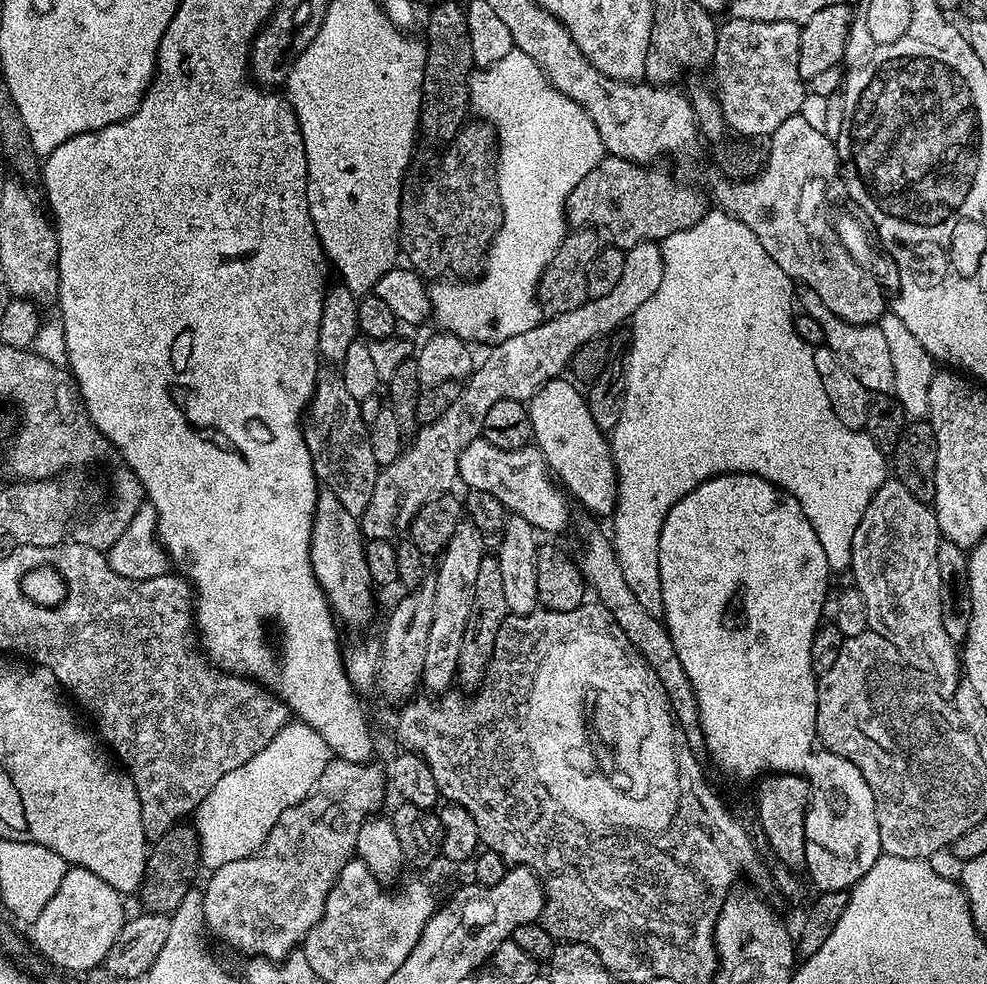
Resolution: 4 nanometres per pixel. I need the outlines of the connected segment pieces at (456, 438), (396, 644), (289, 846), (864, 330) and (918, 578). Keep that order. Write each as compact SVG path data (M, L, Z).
M653 242L651 244L640 244L636 248L629 248L625 251L626 267L622 270L622 282L610 290L610 294L605 296L594 296L589 298L582 306L578 306L569 312L555 313L552 320L545 319L539 324L535 324L526 334L514 334L514 338L506 338L501 344L495 345L492 352L484 361L475 365L472 375L465 381L461 390L461 396L444 414L440 420L433 424L423 425L415 433L416 441L409 443L401 452L400 456L389 464L383 465L377 471L376 485L374 494L370 498L370 506L366 506L364 515L359 517L360 530L364 534L365 541L369 540L392 540L395 532L409 531L413 520L419 517L420 511L425 506L431 505L439 496L447 496L453 491L452 487L457 487L460 479L460 470L458 468L458 458L462 450L470 442L481 437L484 428L486 414L490 412L495 403L512 400L520 403L531 401L542 385L546 382L557 379L560 372L571 365L574 354L586 342L591 340L604 340L608 335L619 326L620 323L631 321L632 315L649 298L654 298L658 286L662 286L662 274L664 273L664 259L660 253L660 244Z
M425 582L418 588L403 593L405 596L392 608L388 625L384 628L384 641L379 641L380 667L378 689L388 700L407 702L417 695L426 666L426 645L430 638L430 626L434 623L435 583Z
M339 758L329 760L326 770L322 770L322 778L316 785L314 791L311 792L302 802L298 802L294 806L290 806L282 814L282 818L278 818L278 822L274 822L274 830L270 830L270 834L266 838L264 847L256 853L255 856L247 856L246 858L238 858L238 862L226 862L226 866L218 866L211 869L208 885L203 885L204 893L204 923L207 931L212 932L224 944L229 944L236 952L245 952L245 957L265 956L267 960L281 961L285 956L289 956L292 951L300 945L310 934L310 930L322 918L322 914L326 910L326 898L330 894L330 890L334 886L334 882L338 878L338 874L342 874L342 866L346 866L348 860L353 859L356 851L356 843L358 842L358 832L363 826L364 821L375 817L376 812L384 804L384 788L386 789L386 772L383 767L380 768L376 762L367 764L355 764Z
M807 290L799 293L798 300L804 303L803 311L813 316L822 324L825 331L825 345L831 348L832 353L858 378L862 386L869 393L891 393L895 389L894 384L894 362L890 359L890 349L886 343L886 338L882 335L882 330L876 324L851 324L845 320L839 320L830 309L818 298L818 294Z
M889 478L866 506L862 522L858 522L850 576L856 579L854 587L866 602L869 629L887 636L907 667L929 672L936 691L951 698L962 683L962 656L942 626L938 574L941 539L935 511L914 498L900 480Z

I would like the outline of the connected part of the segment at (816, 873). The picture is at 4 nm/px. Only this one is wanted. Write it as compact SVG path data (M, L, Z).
M827 750L813 751L808 760L806 779L810 795L806 810L804 868L813 886L821 893L847 893L882 854L870 782L862 778L862 770L858 770L854 762Z

